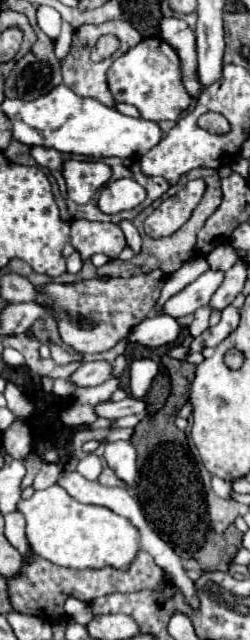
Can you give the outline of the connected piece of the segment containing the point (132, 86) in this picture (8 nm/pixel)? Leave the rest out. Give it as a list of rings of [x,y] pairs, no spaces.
[[[146,38],[116,58],[108,68],[106,78],[114,100],[136,106],[140,116],[146,120],[178,120],[192,102],[192,96],[186,92],[182,82],[182,62],[176,50],[160,38]]]

